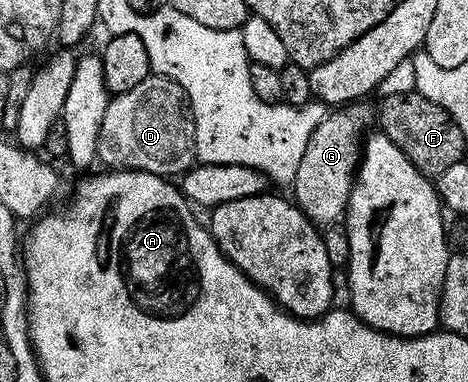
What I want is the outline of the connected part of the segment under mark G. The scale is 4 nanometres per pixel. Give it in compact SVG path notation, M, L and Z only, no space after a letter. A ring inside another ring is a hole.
M360 101L328 114L327 120L319 124L317 133L313 133L313 141L309 141L302 157L293 184L293 199L307 219L320 229L344 222L365 150L365 136L372 130L370 127L374 128L377 123L376 108L371 108L369 104L370 102Z

